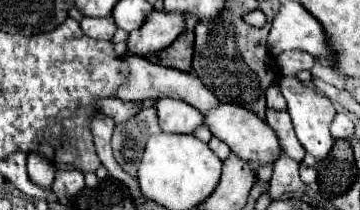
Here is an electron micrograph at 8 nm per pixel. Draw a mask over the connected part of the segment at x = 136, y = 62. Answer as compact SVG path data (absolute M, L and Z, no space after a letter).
M125 54L125 60L129 64L129 80L117 90L117 98L121 100L145 100L145 98L177 98L183 100L191 106L195 106L201 114L207 114L207 110L215 108L219 104L219 100L215 98L215 94L211 94L211 90L207 90L203 86L203 82L197 76L191 76L189 72L181 72L169 66L161 66L161 64L153 64L143 56L131 56Z

